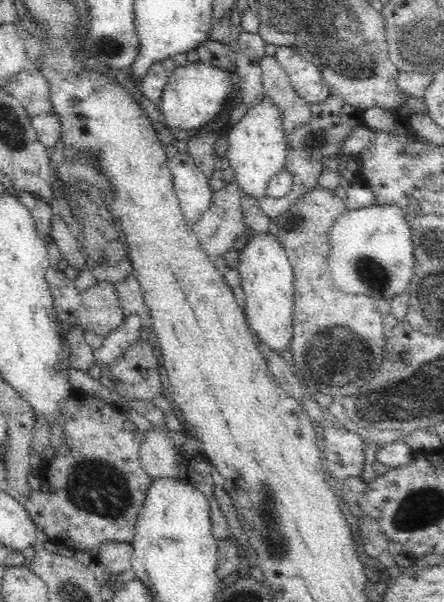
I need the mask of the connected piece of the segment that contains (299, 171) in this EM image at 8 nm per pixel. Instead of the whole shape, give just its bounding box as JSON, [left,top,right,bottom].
[258,95,363,218]

